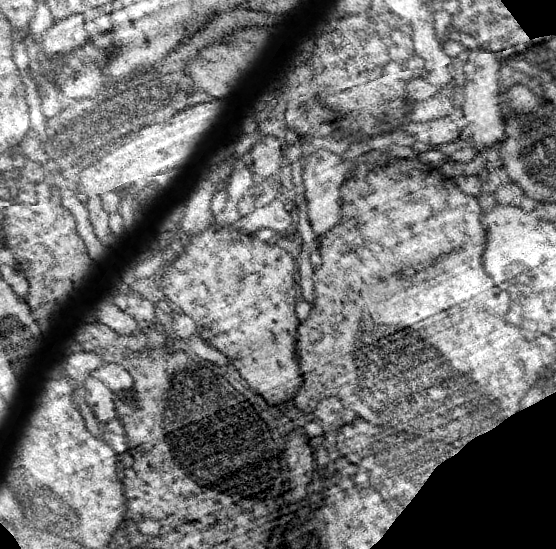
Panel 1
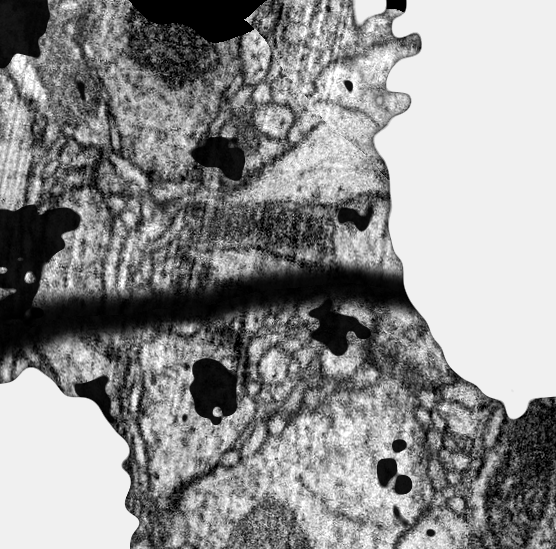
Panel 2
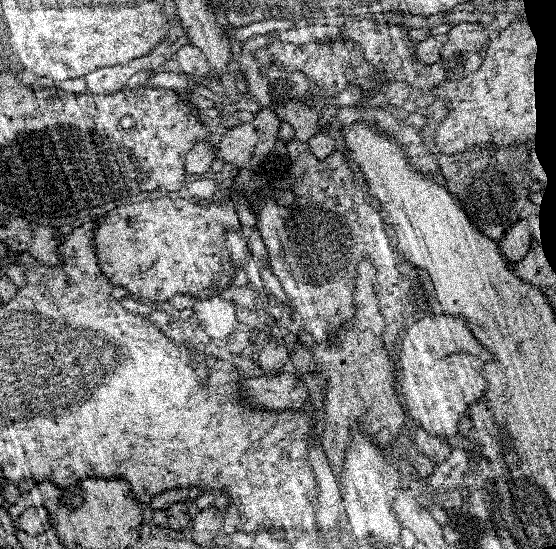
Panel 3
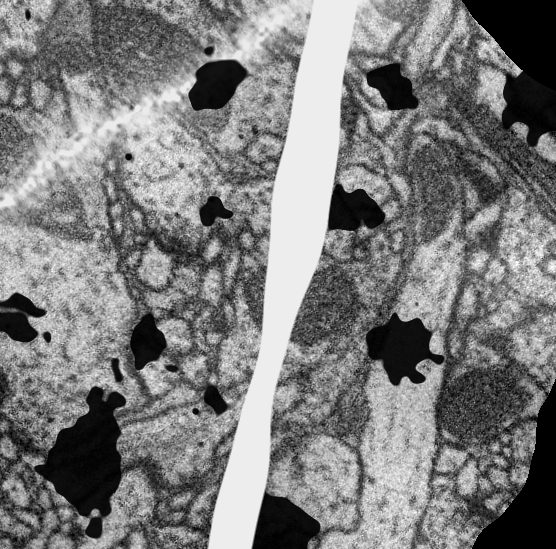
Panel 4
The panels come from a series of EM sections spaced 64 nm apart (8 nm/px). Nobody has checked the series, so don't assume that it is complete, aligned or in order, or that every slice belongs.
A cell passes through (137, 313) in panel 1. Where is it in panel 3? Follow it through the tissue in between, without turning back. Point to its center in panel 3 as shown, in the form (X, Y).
(198, 161)

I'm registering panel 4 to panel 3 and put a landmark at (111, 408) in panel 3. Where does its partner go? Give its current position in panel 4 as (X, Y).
(14, 239)

